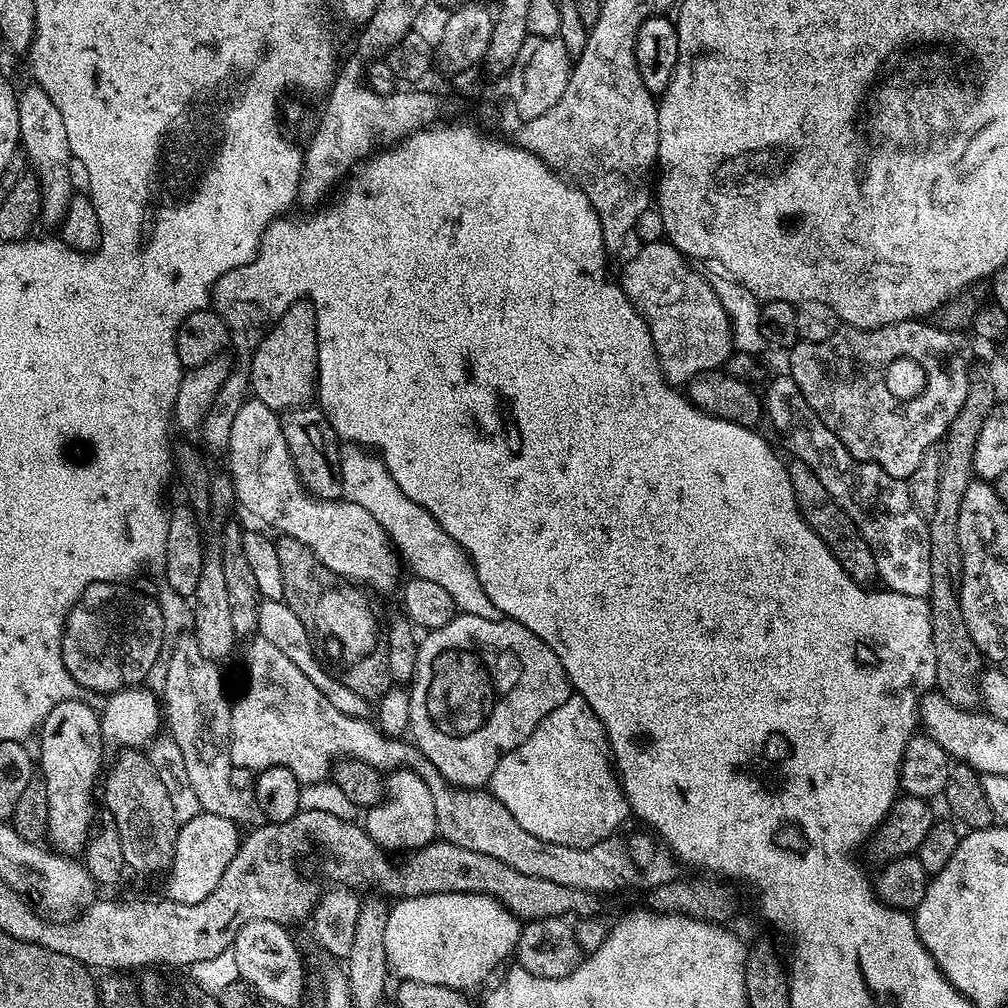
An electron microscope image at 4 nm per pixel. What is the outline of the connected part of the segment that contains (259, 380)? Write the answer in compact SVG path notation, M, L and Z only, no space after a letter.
M301 298L287 305L284 312L276 320L276 325L265 334L256 348L256 353L250 356L251 387L250 392L257 400L266 406L277 410L299 408L307 405L308 400L317 395L316 363L318 362L318 342L316 341L316 311L314 306Z

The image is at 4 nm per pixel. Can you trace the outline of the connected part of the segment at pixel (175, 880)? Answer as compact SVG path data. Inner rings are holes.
M203 810L190 818L190 822L179 825L172 865L166 872L167 899L179 904L202 902L202 898L206 898L206 894L210 894L218 886L226 866L230 866L230 858L234 858L240 848L241 839L241 829L234 821Z

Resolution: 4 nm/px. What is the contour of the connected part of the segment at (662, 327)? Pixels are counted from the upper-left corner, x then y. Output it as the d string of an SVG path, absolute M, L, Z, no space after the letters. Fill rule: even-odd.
M648 242L637 256L628 260L624 273L618 276L618 283L624 289L628 300L648 323L650 338L654 342L656 357L665 380L673 386L687 385L688 381L711 368L727 365L734 349L732 345L731 322L720 301L720 293L712 288L691 268L685 256L674 245L667 242Z

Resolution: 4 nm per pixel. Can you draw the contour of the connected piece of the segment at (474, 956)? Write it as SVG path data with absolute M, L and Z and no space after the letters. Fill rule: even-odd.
M439 892L403 897L387 914L386 954L399 979L468 992L515 953L521 921L504 904L480 892Z

